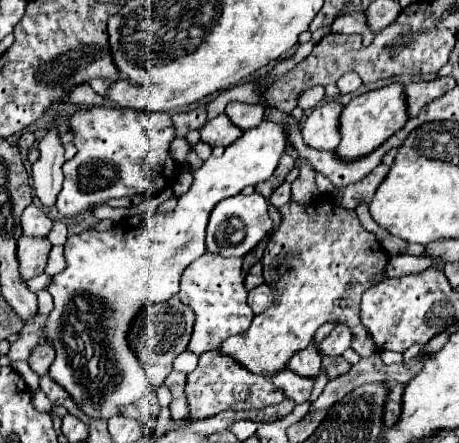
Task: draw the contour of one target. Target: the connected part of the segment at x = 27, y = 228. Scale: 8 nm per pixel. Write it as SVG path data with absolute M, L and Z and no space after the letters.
M36 205L26 207L26 211L22 213L22 231L24 235L46 237L50 233L50 217Z

